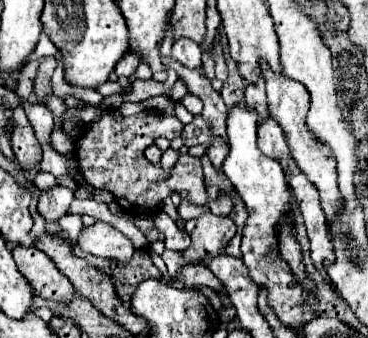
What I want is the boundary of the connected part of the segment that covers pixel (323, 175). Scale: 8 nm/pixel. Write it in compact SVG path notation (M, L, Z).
M263 63L263 77L265 77L265 83L267 83L269 113L279 123L279 127L283 129L291 157L295 159L299 169L307 175L307 179L317 187L321 209L327 217L327 225L333 225L337 221L335 217L343 209L343 197L341 197L339 187L337 187L337 163L335 163L335 157L331 155L331 149L327 145L319 143L319 139L311 133L311 129L305 123L305 117L307 117L307 111L309 111L307 89L299 81L293 81L293 79L287 79L285 75L275 75L273 71L267 71L267 63Z

